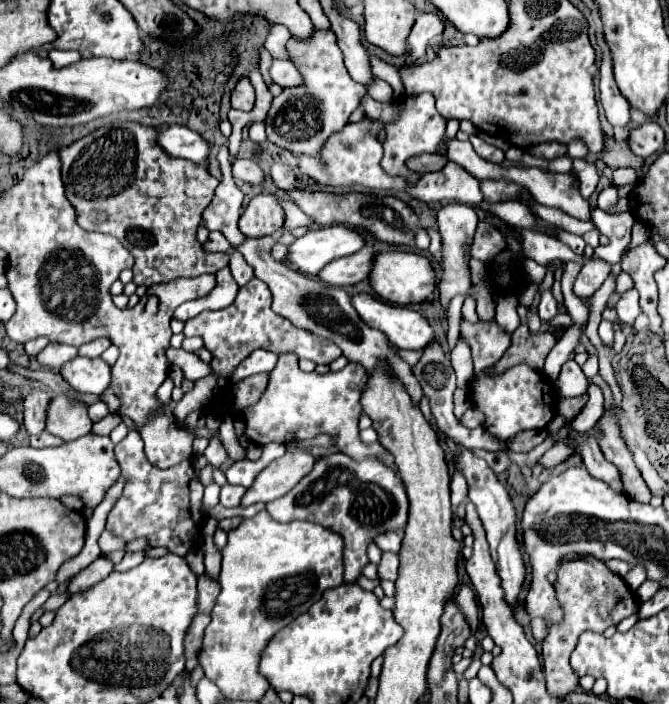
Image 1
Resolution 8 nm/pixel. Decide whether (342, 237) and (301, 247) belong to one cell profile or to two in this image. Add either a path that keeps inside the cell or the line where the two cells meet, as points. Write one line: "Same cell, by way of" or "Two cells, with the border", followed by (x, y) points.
Same cell, by way of (322, 245)

